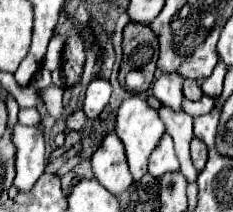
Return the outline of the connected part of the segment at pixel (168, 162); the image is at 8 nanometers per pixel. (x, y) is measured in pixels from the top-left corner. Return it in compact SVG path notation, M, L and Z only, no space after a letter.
M168 134L162 136L162 142L158 142L158 146L154 148L152 156L150 156L150 164L148 164L148 172L158 178L166 172L178 170L178 158L174 154L174 142Z

